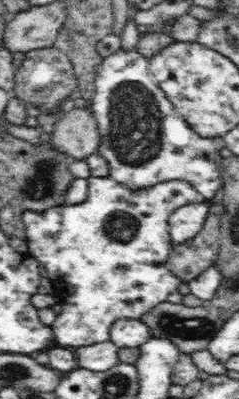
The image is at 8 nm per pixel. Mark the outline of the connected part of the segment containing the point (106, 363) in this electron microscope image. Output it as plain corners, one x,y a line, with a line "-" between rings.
111,340
75,349
77,361
81,368
93,371
105,371
119,363
117,352
119,347

